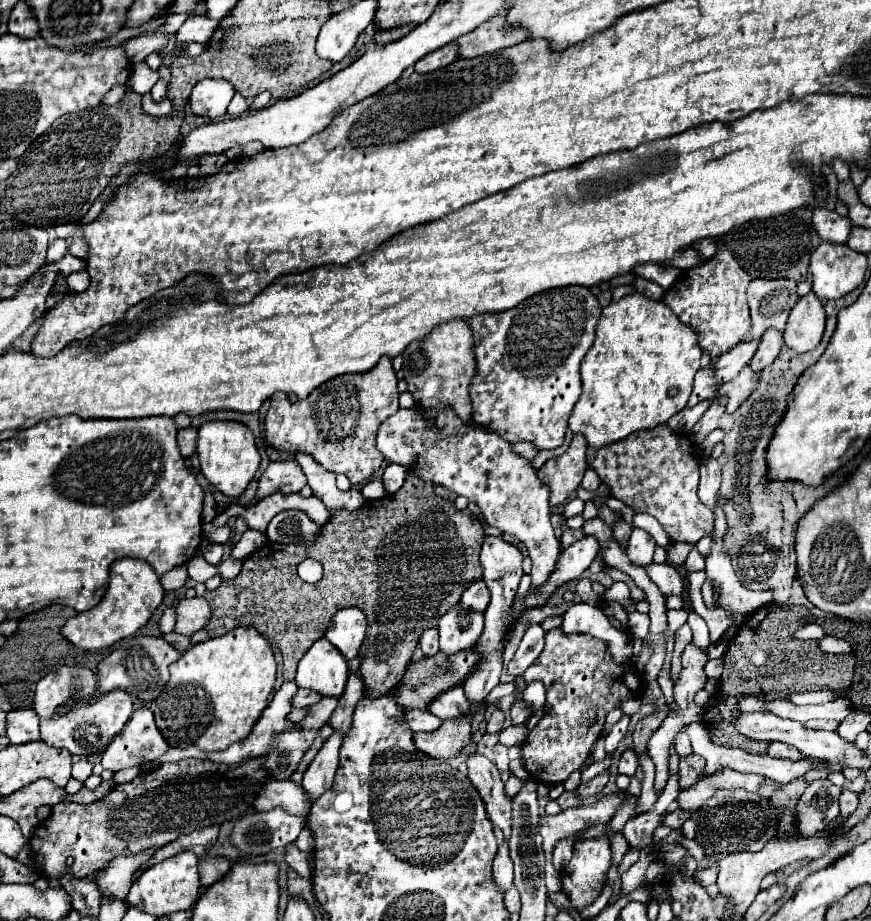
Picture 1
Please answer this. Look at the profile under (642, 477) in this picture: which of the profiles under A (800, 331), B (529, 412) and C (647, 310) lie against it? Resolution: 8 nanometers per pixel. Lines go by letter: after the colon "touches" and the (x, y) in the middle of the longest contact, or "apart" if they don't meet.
A: apart
B: apart
C: touches (626, 436)

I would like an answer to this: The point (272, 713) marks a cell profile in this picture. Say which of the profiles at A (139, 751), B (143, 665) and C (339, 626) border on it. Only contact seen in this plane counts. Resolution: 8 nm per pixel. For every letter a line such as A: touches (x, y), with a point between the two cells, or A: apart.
A: touches (164, 754)
B: apart
C: apart

